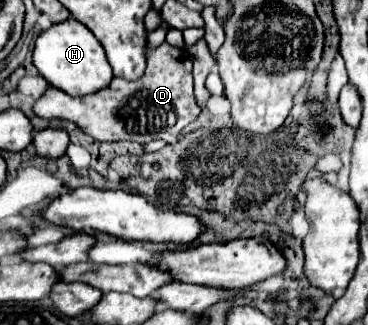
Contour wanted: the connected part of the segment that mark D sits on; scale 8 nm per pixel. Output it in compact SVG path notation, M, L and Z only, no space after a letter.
M162 42L158 48L150 50L146 48L146 72L140 80L136 82L128 82L128 80L120 80L120 78L112 78L112 82L94 94L88 96L78 96L72 98L68 94L62 94L62 90L54 90L48 88L36 102L34 102L34 114L44 118L44 120L70 120L74 122L82 132L86 132L88 136L92 136L94 140L100 142L118 142L118 140L128 140L128 142L152 142L152 140L166 140L168 144L174 144L178 140L178 134L182 132L184 126L188 126L192 120L198 118L200 108L196 104L194 98L194 82L192 82L192 58L186 50L174 48L168 42Z

